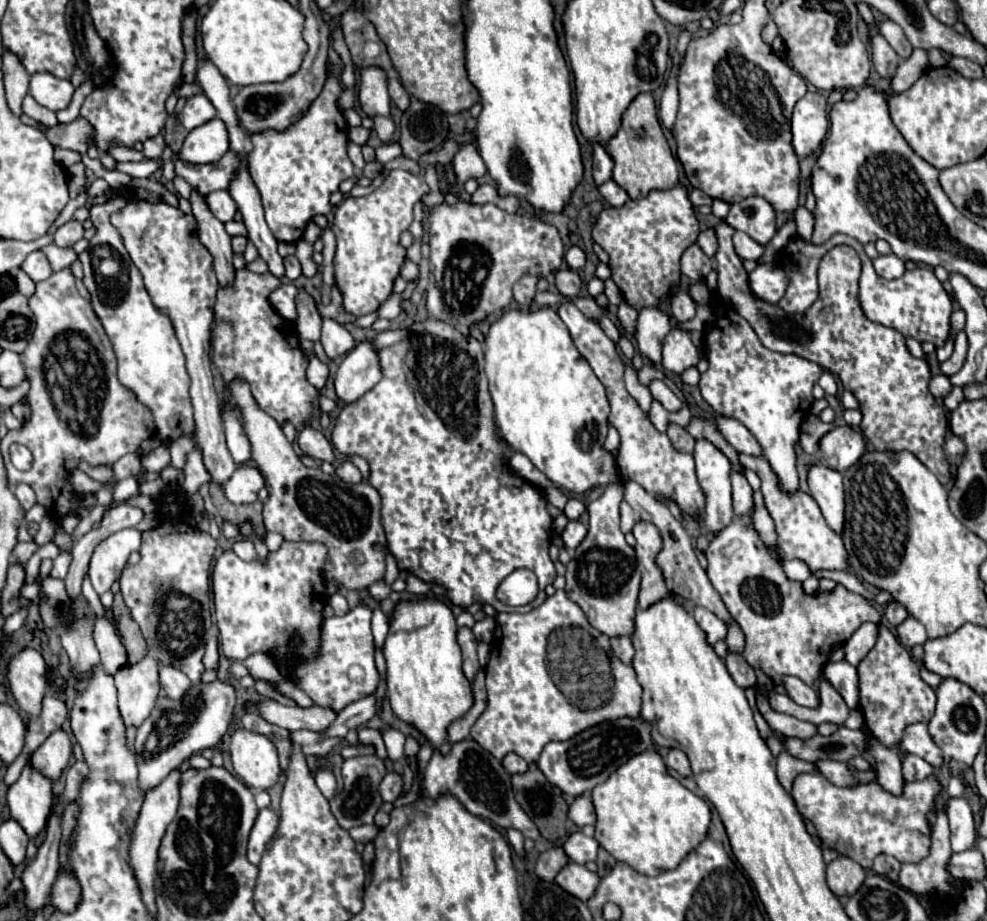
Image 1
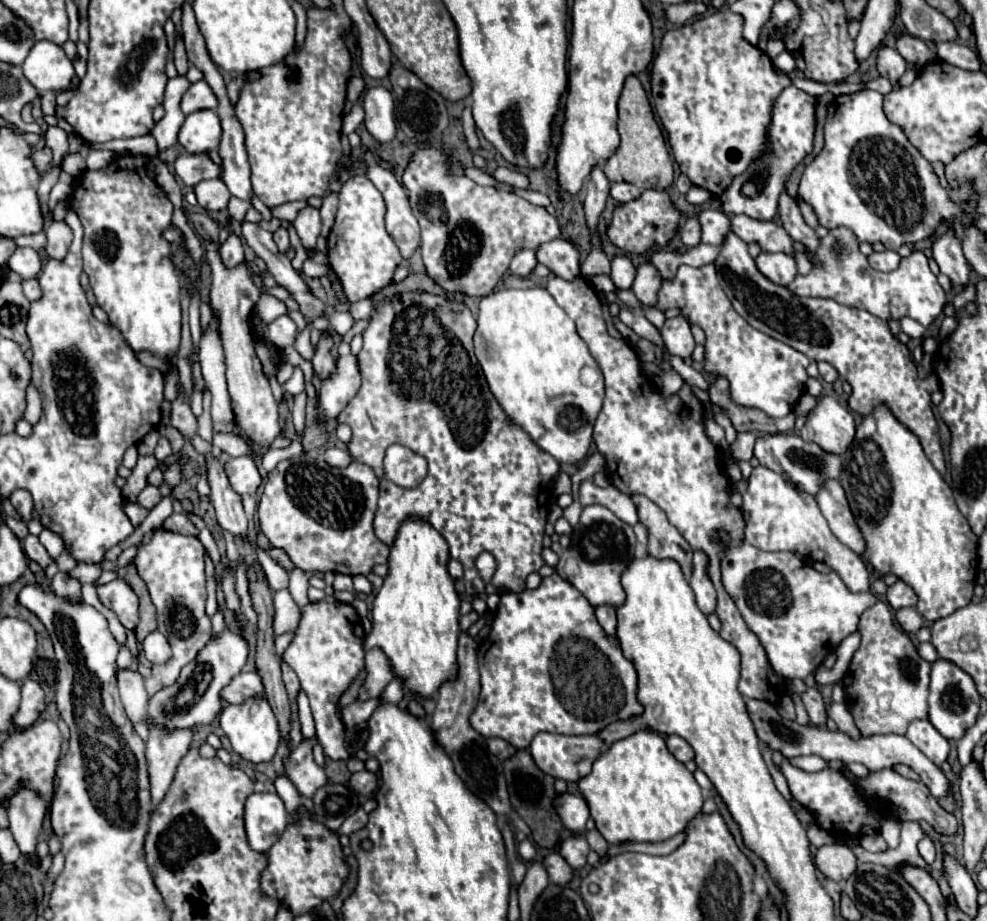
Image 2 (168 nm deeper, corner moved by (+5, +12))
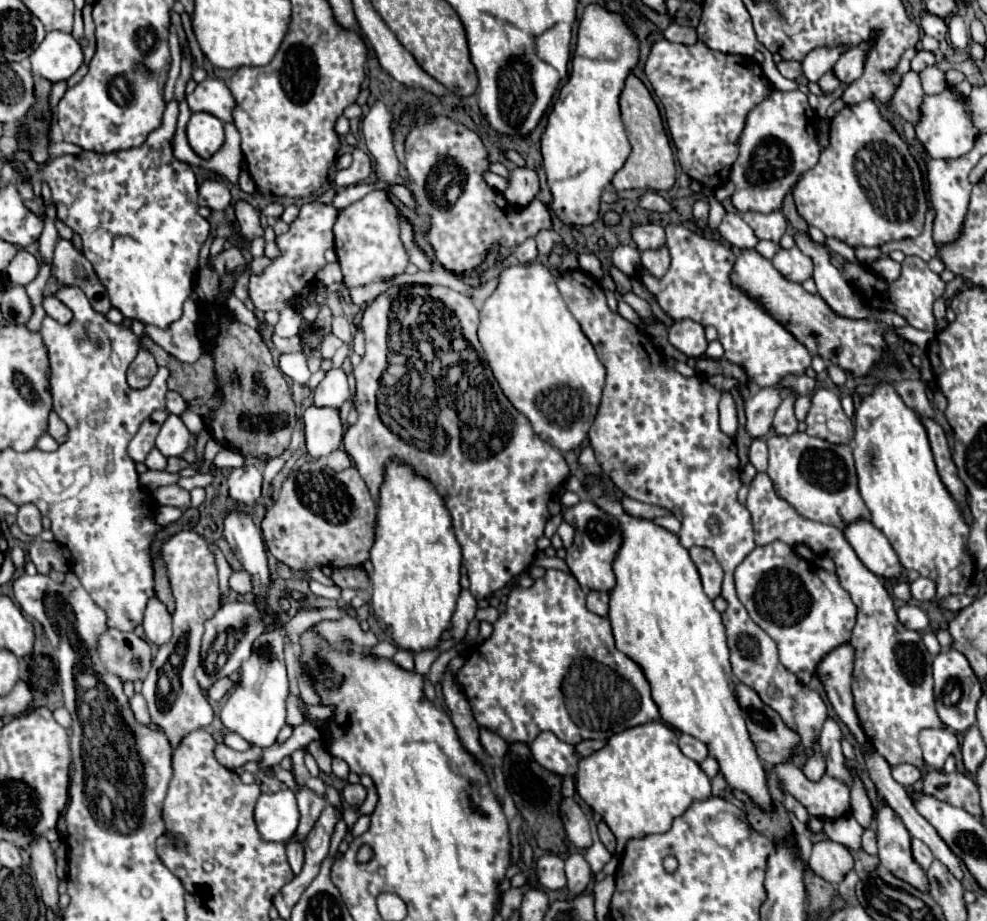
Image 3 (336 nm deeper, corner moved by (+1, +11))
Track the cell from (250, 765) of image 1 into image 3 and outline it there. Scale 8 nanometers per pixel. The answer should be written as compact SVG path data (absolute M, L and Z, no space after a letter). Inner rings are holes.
M269 630L255 640L251 658L241 666L239 684L233 688L225 706L221 708L221 722L227 730L245 738L251 746L265 750L277 742L277 734L285 726L287 694L289 684L283 658L283 636L279 630Z

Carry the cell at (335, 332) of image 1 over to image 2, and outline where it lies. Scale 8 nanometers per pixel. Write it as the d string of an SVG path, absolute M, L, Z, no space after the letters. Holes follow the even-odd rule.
M323 333L319 345L315 347L315 355L311 359L311 365L313 365L313 371L319 379L327 379L335 371L335 359L331 355L333 345L335 345L333 339L327 333Z

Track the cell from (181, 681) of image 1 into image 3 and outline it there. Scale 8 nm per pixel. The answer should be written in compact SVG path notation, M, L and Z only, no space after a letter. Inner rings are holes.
M151 598L147 604L143 628L145 640L153 646L163 646L171 638L171 616L157 598Z

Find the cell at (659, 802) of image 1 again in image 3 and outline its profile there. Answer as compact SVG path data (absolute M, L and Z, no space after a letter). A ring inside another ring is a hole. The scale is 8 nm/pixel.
M659 720L611 736L605 748L579 762L575 786L577 794L615 834L617 854L633 838L667 832L673 818L681 816L693 802L711 796L711 782L705 772L679 750L677 734Z

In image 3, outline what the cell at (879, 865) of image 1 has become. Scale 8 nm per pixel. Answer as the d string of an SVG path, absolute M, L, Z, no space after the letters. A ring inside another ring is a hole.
M865 830L863 834L863 850L867 854L877 854L877 834L873 830Z

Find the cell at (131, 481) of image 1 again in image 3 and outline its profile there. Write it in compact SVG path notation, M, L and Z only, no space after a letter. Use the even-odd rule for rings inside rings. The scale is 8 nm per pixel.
M161 410L161 412L153 412L139 428L139 432L135 434L135 438L129 442L129 458L133 458L133 462L143 462L145 456L149 454L149 450L155 446L155 436L161 428L161 424L165 422L167 418L167 410Z

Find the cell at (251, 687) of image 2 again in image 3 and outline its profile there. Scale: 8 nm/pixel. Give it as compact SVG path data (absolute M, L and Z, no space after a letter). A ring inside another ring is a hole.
M221 678L221 680L217 680L217 682L209 688L207 694L209 694L211 700L219 700L219 698L223 698L233 686L235 686L233 680L229 680L229 678Z

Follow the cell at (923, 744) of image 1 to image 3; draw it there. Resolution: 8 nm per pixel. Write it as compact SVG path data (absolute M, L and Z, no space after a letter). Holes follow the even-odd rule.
M925 728L919 732L919 744L925 764L941 768L945 760L959 748L957 736L947 728Z

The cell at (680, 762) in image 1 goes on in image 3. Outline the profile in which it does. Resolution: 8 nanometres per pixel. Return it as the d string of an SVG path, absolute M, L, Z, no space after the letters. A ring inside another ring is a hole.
M679 734L679 748L687 758L695 762L703 762L707 758L707 746L689 734Z

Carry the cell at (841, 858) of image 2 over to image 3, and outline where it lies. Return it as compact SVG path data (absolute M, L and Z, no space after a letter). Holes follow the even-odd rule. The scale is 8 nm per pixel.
M831 840L815 844L807 862L817 876L825 878L831 884L839 884L845 878L845 874L853 870L851 852L845 846Z

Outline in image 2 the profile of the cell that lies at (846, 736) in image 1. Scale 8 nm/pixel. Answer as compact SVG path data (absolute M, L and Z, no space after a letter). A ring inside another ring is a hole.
M747 699L745 705L747 705L747 713L749 713L751 721L753 721L753 727L757 731L759 741L763 745L767 745L771 751L779 751L787 759L797 757L797 755L819 755L819 757L823 757L827 761L843 761L843 763L859 761L859 763L867 765L871 771L879 771L879 769L893 767L897 763L905 763L905 765L909 765L921 777L921 781L929 787L929 791L931 791L933 797L937 797L937 799L945 797L947 791L949 791L949 787L951 787L949 781L947 781L947 777L943 775L943 771L933 761L929 761L903 735L873 735L873 737L861 737L861 739L853 741L851 737L845 737L845 733L841 733L841 731L833 733L829 729L815 727L815 725L801 727L799 723L781 717L779 711L771 703L767 703L767 701Z

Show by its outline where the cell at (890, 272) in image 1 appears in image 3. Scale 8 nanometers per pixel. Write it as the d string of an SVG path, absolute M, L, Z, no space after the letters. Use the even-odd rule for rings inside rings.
M879 258L879 260L875 260L875 262L871 264L871 270L873 270L877 276L893 282L893 280L897 280L899 274L901 274L901 264L899 264L899 262L893 262L891 258Z

